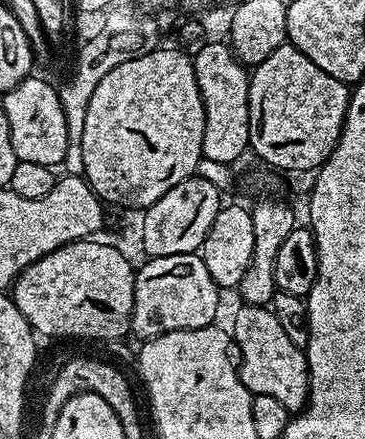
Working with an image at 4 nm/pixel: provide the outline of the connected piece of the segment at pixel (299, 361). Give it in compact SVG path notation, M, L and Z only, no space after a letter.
M241 305L241 310L232 318L230 333L234 339L235 349L238 351L238 369L242 384L251 394L274 396L278 404L282 404L289 412L299 412L308 403L308 355L298 344L294 344L286 336L285 329L278 324L275 313L268 306Z

